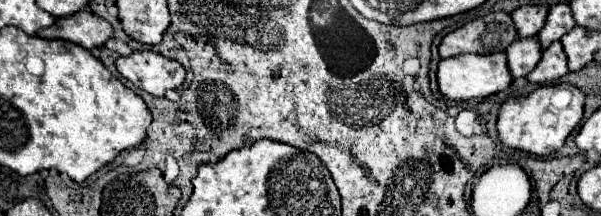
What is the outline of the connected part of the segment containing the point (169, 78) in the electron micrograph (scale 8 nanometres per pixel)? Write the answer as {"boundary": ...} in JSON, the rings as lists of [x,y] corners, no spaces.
{"boundary":[[[134,51],[128,57],[118,57],[116,69],[122,77],[154,97],[164,97],[166,91],[178,89],[186,81],[184,67],[156,51]]]}

